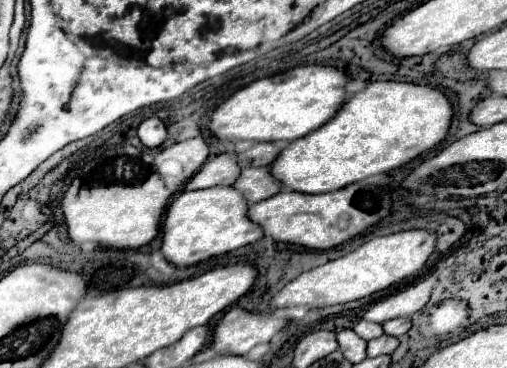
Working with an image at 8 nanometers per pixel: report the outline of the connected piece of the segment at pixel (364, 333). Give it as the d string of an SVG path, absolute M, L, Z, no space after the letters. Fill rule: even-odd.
M361 319L361 321L353 327L353 331L355 331L361 339L365 339L365 341L371 341L371 339L377 339L379 335L383 335L383 329L381 329L379 323L369 323L369 321L365 321L365 319Z

